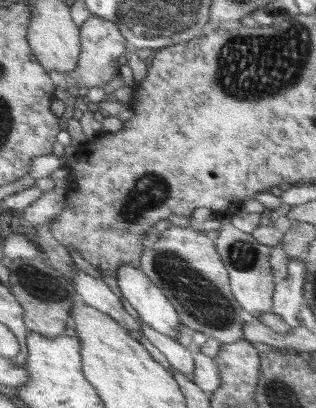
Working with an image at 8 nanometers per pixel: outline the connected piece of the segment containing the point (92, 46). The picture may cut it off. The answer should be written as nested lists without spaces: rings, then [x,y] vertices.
[[[90,16],[81,24],[82,29],[82,54],[78,60],[78,66],[68,72],[69,78],[77,84],[75,91],[84,91],[87,88],[102,88],[113,79],[119,68],[119,56],[125,50],[125,38],[119,34],[118,26],[101,17]]]

